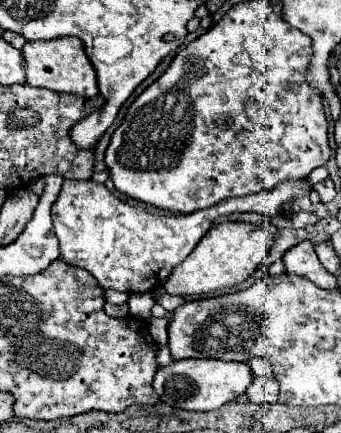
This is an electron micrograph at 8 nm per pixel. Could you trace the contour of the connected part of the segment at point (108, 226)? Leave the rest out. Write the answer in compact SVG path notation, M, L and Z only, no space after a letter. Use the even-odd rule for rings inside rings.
M303 178L295 182L281 182L273 190L261 194L229 198L193 214L151 214L145 206L129 204L117 198L105 188L105 184L97 184L93 180L65 180L59 198L51 208L51 216L61 246L61 258L67 264L79 266L93 274L101 288L131 294L151 292L153 288L163 286L171 270L189 256L215 218L233 212L259 212L273 218L281 212L285 202L307 196L311 190L313 184Z

